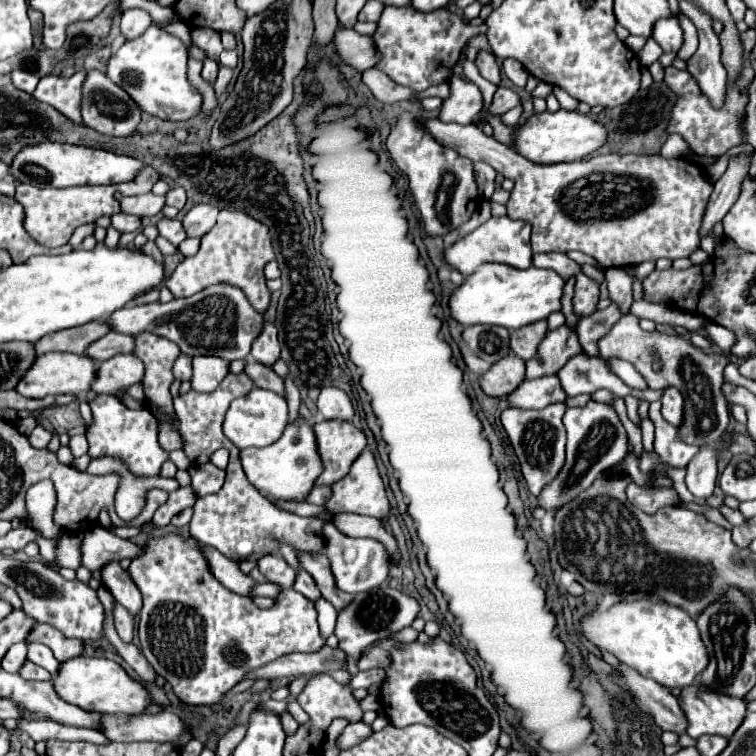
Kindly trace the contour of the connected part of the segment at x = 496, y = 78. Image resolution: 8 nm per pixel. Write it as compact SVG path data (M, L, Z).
M480 52L478 58L476 58L476 66L478 66L480 74L482 74L486 80L490 80L494 86L500 84L500 80L502 80L502 78L500 78L500 68L498 68L498 64L496 64L494 54L490 54L490 52Z

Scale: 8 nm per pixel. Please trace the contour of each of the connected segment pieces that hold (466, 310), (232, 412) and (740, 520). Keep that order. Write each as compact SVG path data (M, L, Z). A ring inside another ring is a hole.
M482 264L478 272L470 274L458 288L450 292L450 316L462 326L494 324L516 330L526 324L546 320L554 310L560 310L562 288L564 280L554 270L542 270L536 266L518 270L506 264Z
M254 388L250 394L246 394L242 398L236 398L230 404L230 408L226 412L226 418L224 418L224 424L222 424L222 430L224 430L224 436L228 440L232 440L242 450L242 448L250 448L250 446L262 448L262 446L268 446L268 444L276 442L286 424L288 424L288 404L286 404L286 400L276 392L266 392L266 390Z
M720 506L720 512L722 512L722 516L726 516L726 520L732 524L732 526L744 526L746 524L746 518L738 512L738 510L730 510L728 506Z

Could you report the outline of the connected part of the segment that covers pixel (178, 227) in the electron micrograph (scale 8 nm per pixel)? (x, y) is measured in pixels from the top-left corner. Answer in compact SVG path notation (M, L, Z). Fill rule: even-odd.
M164 218L164 220L158 222L158 230L160 230L160 236L166 238L166 240L170 240L174 246L178 246L180 242L186 240L186 232L184 232L180 220Z

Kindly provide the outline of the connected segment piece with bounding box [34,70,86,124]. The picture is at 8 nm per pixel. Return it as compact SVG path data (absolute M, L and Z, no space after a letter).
M76 72L70 78L64 76L44 76L40 78L34 96L40 102L50 104L52 108L58 108L58 112L62 112L62 116L66 116L68 120L74 120L74 124L82 124L82 84L86 80L86 72Z

